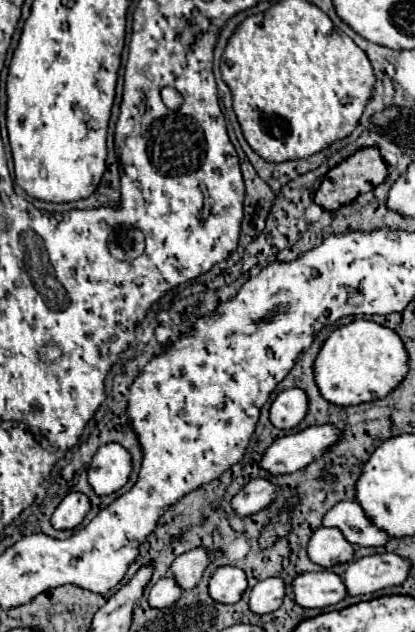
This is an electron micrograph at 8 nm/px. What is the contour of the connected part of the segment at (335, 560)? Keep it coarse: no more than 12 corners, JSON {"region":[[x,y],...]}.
{"region":[[319,528],[307,544],[311,562],[349,562],[353,548],[337,528]]}

